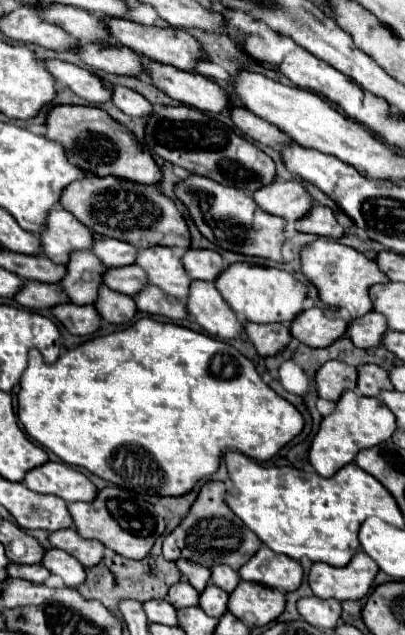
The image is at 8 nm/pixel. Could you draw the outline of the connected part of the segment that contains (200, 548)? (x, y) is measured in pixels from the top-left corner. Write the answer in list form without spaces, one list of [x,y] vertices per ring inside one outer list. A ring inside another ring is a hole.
[[[210,481],[202,487],[188,517],[164,539],[162,549],[168,561],[190,559],[208,569],[212,565],[228,565],[238,571],[260,549],[260,545],[258,535],[252,533],[226,505],[226,485],[222,481]]]

